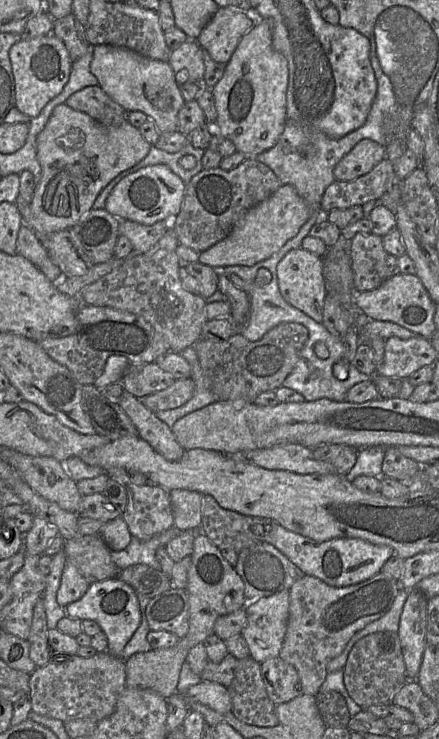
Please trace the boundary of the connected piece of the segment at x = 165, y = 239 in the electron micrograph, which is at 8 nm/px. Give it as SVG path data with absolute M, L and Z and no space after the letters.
M168 229L164 236L147 252L132 253L120 267L83 288L78 297L86 305L108 306L143 318L165 340L169 351L181 352L201 338L203 325L208 319L205 309L206 299L199 294L190 293L181 283L180 260L176 253L179 244L173 230Z

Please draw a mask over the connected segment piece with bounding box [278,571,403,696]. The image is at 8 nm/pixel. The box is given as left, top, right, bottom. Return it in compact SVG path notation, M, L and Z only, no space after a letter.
M382 571L366 581L345 587L333 587L306 574L291 586L287 630L278 656L297 670L301 694L316 696L328 675L327 664L343 651L356 632L381 618L391 608L400 588L403 587L399 580Z

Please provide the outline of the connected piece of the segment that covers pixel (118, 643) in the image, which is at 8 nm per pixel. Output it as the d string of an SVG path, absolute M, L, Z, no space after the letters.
M117 577L89 584L84 596L64 609L67 617L97 622L107 636L107 652L117 658L121 658L123 649L141 623L139 599L135 590Z

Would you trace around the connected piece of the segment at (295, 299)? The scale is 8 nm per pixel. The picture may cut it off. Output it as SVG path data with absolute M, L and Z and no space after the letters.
M300 247L290 250L277 265L279 290L286 302L322 323L326 298L323 261L318 255Z

